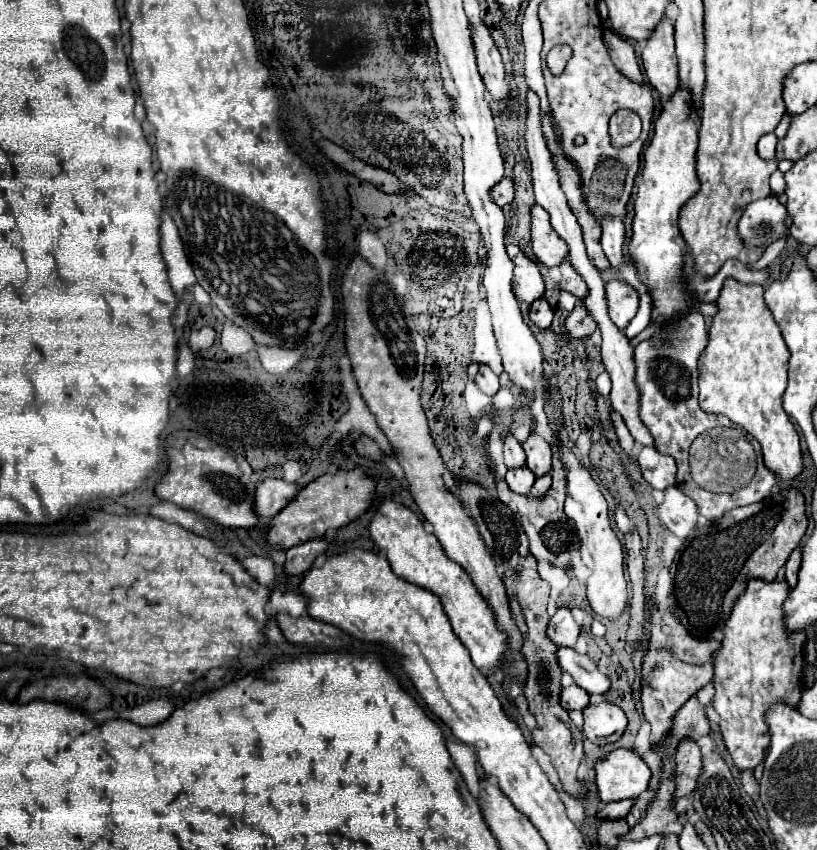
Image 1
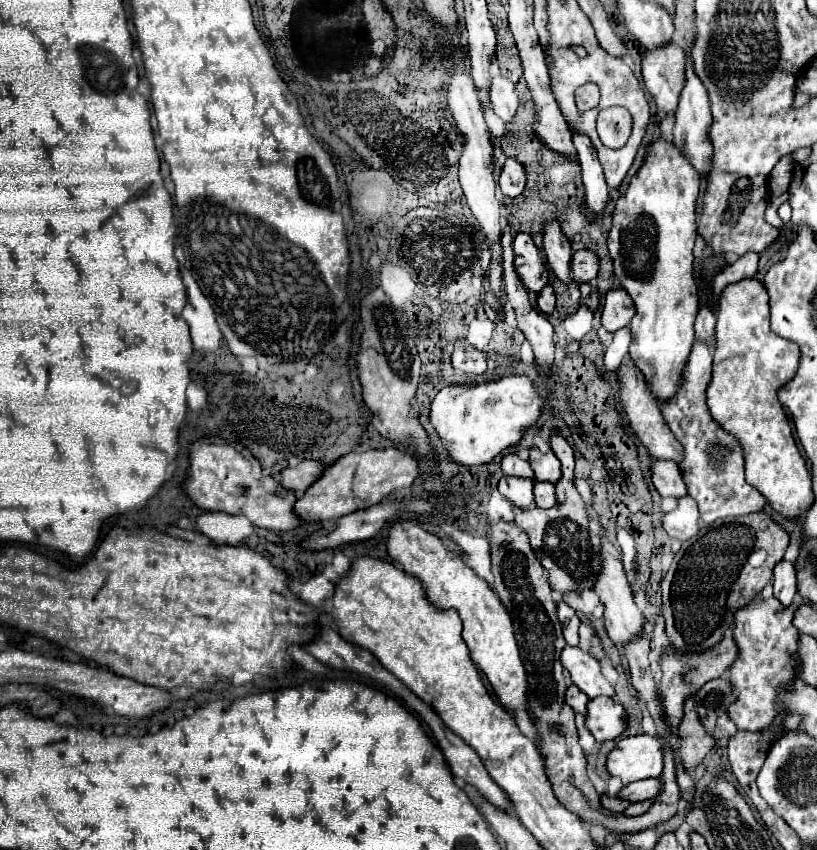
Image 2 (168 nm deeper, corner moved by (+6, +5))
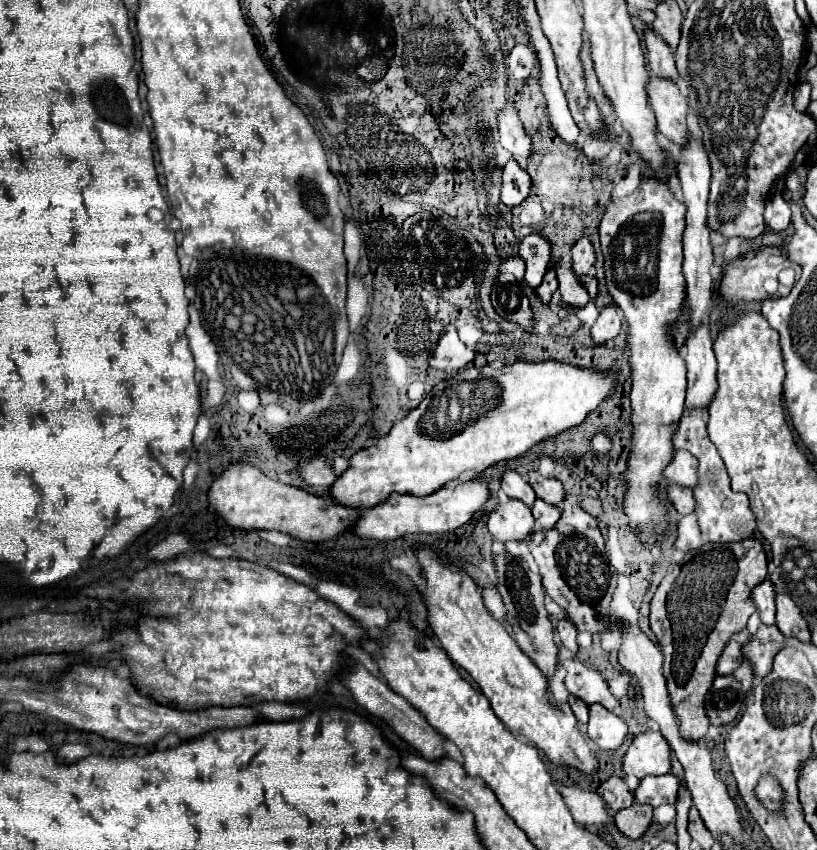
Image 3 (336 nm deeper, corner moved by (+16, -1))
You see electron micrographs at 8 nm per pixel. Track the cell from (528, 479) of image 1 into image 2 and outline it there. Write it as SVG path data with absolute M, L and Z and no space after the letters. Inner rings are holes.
M502 477L498 483L500 493L512 501L516 507L532 507L534 505L534 495L532 495L532 487L534 487L534 479L526 479L526 477Z

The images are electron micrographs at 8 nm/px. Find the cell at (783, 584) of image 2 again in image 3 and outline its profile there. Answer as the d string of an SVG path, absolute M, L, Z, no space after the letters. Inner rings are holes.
M766 579L764 583L760 583L756 587L756 591L752 591L752 601L758 609L758 615L760 615L760 621L764 625L772 625L774 623L774 611L776 611L776 605L774 605L774 587L772 583Z

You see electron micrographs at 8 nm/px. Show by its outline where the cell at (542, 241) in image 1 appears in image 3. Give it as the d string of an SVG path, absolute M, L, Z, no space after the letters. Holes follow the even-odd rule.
M558 263L556 265L556 275L558 275L558 283L560 283L560 295L566 303L574 305L574 307L584 307L590 301L588 291L584 289L584 285L580 283L580 279L574 275L572 265L566 263Z

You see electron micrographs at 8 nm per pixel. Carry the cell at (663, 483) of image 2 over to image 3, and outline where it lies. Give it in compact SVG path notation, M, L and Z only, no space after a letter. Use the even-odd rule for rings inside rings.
M670 485L668 487L668 497L672 501L672 505L676 507L676 511L680 515L690 515L694 513L694 495L690 489L686 487L680 487L680 485Z

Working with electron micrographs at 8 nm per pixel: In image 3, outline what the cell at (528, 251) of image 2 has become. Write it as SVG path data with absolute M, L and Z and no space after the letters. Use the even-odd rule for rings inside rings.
M532 233L520 241L520 257L526 263L526 283L538 287L550 263L550 243L544 235Z

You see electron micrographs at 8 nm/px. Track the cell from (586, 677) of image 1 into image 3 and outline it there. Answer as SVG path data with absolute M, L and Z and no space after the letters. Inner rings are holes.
M566 659L562 661L568 675L566 675L566 689L582 699L586 705L594 705L600 703L606 709L614 711L620 707L618 699L610 693L606 681L602 679L602 675L594 669L588 669L580 659Z

